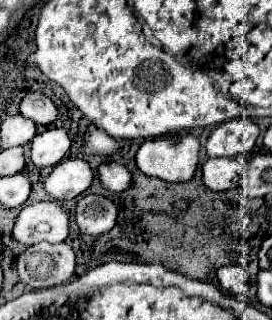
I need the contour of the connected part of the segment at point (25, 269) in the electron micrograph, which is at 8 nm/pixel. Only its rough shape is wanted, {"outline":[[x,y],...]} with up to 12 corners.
{"outline":[[39,242],[17,258],[21,282],[49,288],[75,272],[65,242]]}

